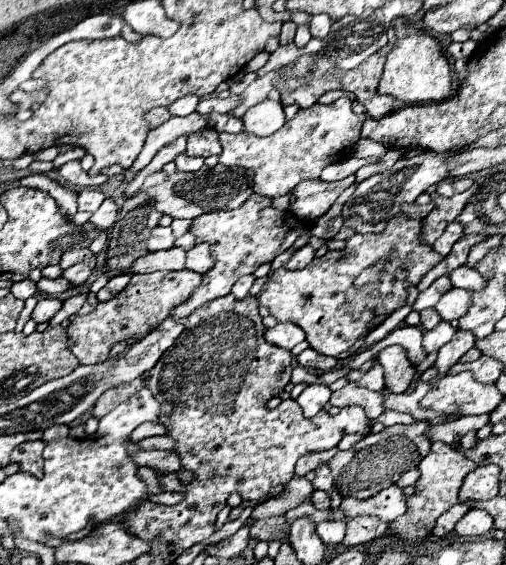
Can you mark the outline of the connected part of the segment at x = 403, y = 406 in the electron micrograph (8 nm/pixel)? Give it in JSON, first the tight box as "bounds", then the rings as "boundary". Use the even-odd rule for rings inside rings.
{"bounds":[385,383,445,425],"boundary":[[[419,383],[417,389],[413,393],[403,393],[403,395],[395,395],[395,393],[389,393],[387,391],[387,397],[385,397],[385,409],[393,409],[393,411],[403,411],[403,413],[409,413],[413,415],[415,419],[429,419],[431,425],[439,425],[443,423],[443,417],[445,415],[439,415],[435,411],[425,411],[423,407],[419,407],[419,401],[421,397],[427,393],[427,383]]]}

